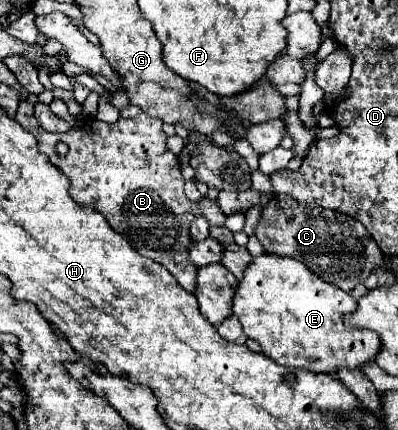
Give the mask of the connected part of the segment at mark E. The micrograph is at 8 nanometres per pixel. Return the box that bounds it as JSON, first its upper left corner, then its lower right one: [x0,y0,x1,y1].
[232,252,380,372]

